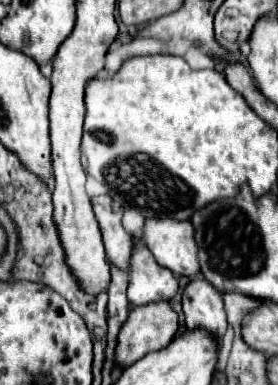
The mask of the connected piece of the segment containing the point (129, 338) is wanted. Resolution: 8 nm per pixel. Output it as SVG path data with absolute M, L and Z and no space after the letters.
M166 300L136 306L130 312L124 326L120 328L118 346L116 346L116 364L118 366L130 366L136 360L140 360L142 356L146 356L148 352L154 352L154 350L168 346L172 342L176 330L178 330L178 314L172 310L172 306Z

